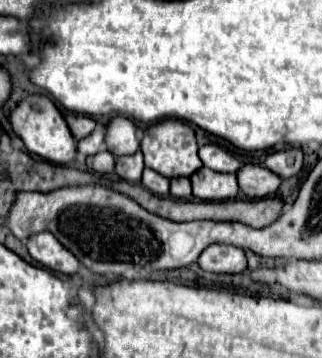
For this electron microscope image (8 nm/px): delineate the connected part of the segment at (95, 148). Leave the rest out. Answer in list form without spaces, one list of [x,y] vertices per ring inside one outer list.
[[[96,125],[96,129],[92,131],[92,135],[84,137],[78,141],[78,153],[82,155],[96,155],[98,151],[104,149],[104,127],[102,125]]]

